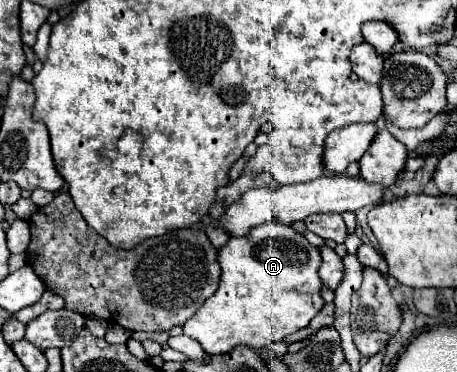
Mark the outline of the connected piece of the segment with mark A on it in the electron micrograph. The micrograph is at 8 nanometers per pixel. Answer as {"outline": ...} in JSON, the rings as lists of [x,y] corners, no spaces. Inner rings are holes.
{"outline":[[[268,221],[244,237],[230,237],[218,251],[218,263],[222,267],[218,291],[182,325],[184,335],[200,341],[210,355],[224,355],[240,345],[264,349],[308,327],[324,305],[318,277],[320,247],[310,245],[302,233],[288,225]]]}

